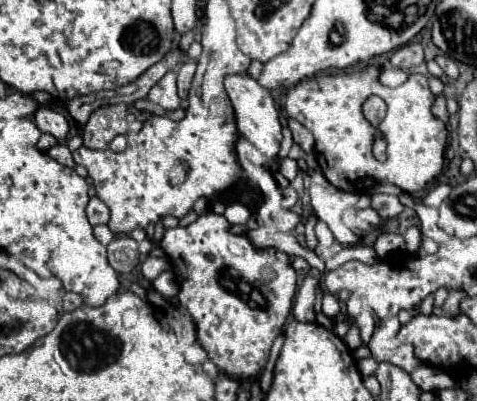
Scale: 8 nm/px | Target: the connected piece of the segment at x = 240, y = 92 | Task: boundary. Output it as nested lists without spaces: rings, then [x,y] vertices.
[[[226,75],[224,77],[224,87],[226,93],[230,97],[230,103],[234,107],[234,115],[236,115],[236,123],[238,123],[238,133],[248,139],[254,147],[258,147],[258,151],[262,151],[266,157],[276,157],[278,149],[280,149],[280,141],[282,141],[282,125],[278,121],[278,111],[276,105],[272,101],[272,95],[268,89],[260,87],[256,79],[252,79],[250,75]]]

